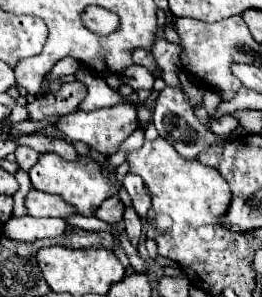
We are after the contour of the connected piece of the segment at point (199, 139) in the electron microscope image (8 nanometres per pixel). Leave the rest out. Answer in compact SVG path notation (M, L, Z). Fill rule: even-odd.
M165 87L161 93L159 93L159 99L157 99L157 105L155 105L155 111L153 111L153 125L157 127L159 135L163 139L167 139L179 155L183 157L189 157L189 159L195 159L201 151L205 151L205 147L217 143L217 141L225 141L225 139L233 139L237 133L231 133L229 137L219 137L215 135L211 129L207 129L205 125L201 125L193 113L193 109L189 107L187 99L183 97L181 89L177 87Z

